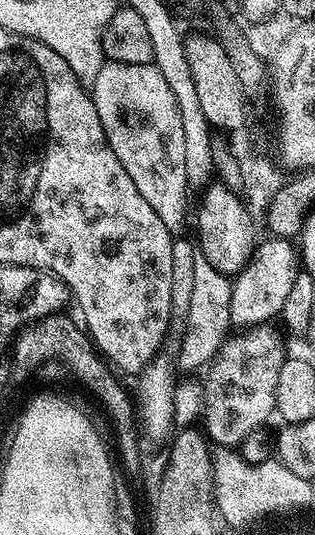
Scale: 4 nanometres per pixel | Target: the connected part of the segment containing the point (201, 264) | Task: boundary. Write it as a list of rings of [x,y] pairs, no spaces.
[[[201,250],[194,254],[193,289],[189,299],[188,314],[184,318],[186,328],[182,336],[178,360],[176,366],[179,371],[186,371],[192,374],[194,370],[209,365],[218,355],[229,330],[230,304],[231,304],[231,279],[222,272],[216,270],[206,258]]]

